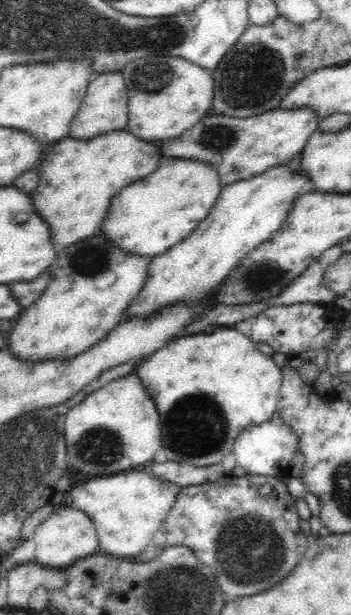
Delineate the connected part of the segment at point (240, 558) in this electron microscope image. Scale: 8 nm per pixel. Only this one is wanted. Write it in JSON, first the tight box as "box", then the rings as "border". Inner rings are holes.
{"box":[134,474,308,595],"border":[[[226,474],[216,481],[200,485],[187,485],[181,488],[175,499],[174,505],[169,509],[163,519],[160,529],[154,534],[150,543],[142,553],[134,559],[147,562],[158,557],[164,549],[182,545],[189,547],[200,563],[208,565],[224,595],[254,595],[264,589],[270,589],[272,585],[280,583],[290,571],[298,565],[300,557],[308,549],[308,536],[300,528],[300,516],[294,507],[295,499],[287,490],[283,482],[283,476],[244,474],[234,476]],[[260,485],[274,485],[276,495],[264,498],[258,493]]]}

